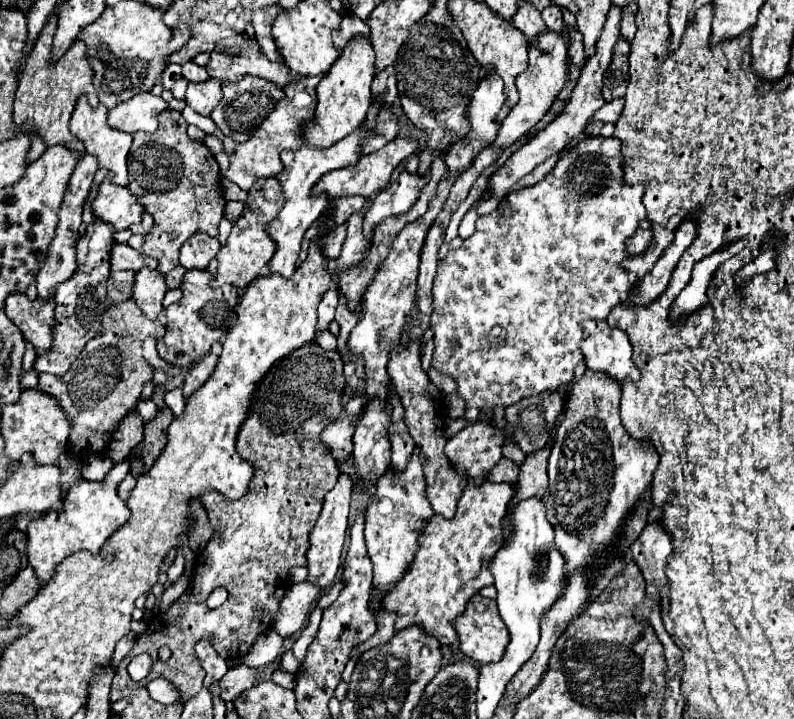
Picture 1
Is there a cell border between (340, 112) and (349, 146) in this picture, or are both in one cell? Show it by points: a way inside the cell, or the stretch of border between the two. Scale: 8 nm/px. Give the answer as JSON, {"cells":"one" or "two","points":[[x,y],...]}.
{"cells":"two","points":[[302,146],[318,149],[331,147],[340,139],[353,133],[365,122],[369,106],[373,102]]}

